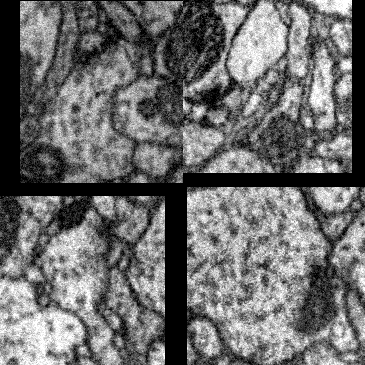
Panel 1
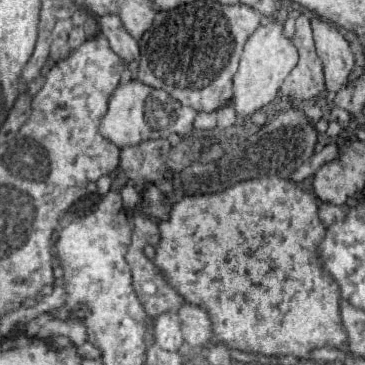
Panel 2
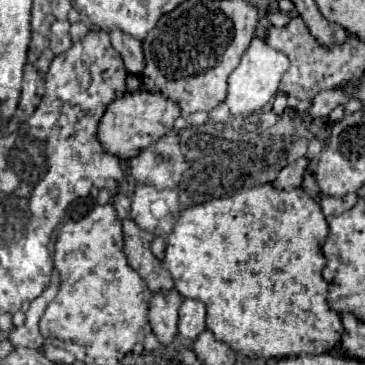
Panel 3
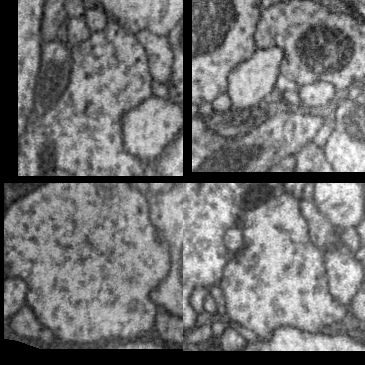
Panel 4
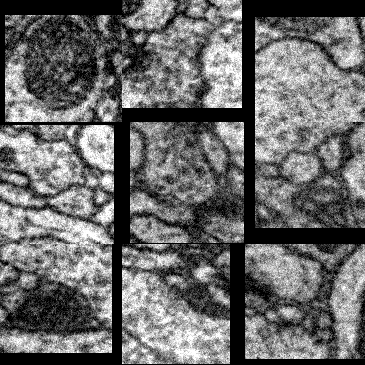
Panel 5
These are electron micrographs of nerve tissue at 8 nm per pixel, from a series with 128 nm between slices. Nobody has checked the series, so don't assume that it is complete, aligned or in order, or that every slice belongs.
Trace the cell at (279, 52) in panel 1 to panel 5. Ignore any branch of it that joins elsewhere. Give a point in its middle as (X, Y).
(105, 148)

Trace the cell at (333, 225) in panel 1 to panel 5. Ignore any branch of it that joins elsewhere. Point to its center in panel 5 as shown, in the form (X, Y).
(198, 2)

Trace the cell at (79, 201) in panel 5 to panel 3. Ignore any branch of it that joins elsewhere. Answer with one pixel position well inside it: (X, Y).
(131, 50)

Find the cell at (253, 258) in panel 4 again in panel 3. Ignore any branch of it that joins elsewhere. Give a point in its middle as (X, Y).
(103, 305)

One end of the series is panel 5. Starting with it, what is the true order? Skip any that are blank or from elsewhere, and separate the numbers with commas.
5, 4, 3, 2, 1

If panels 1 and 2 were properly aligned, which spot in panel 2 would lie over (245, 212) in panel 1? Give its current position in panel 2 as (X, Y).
(241, 208)

